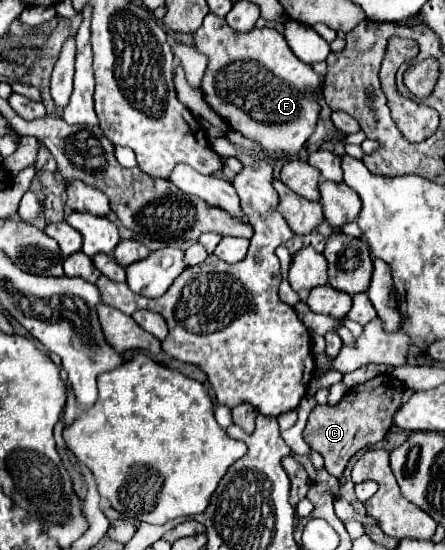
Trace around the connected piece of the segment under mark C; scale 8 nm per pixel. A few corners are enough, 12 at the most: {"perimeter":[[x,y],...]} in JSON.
{"perimeter":[[383,373],[315,407],[305,443],[341,477],[393,425],[407,391]]}

